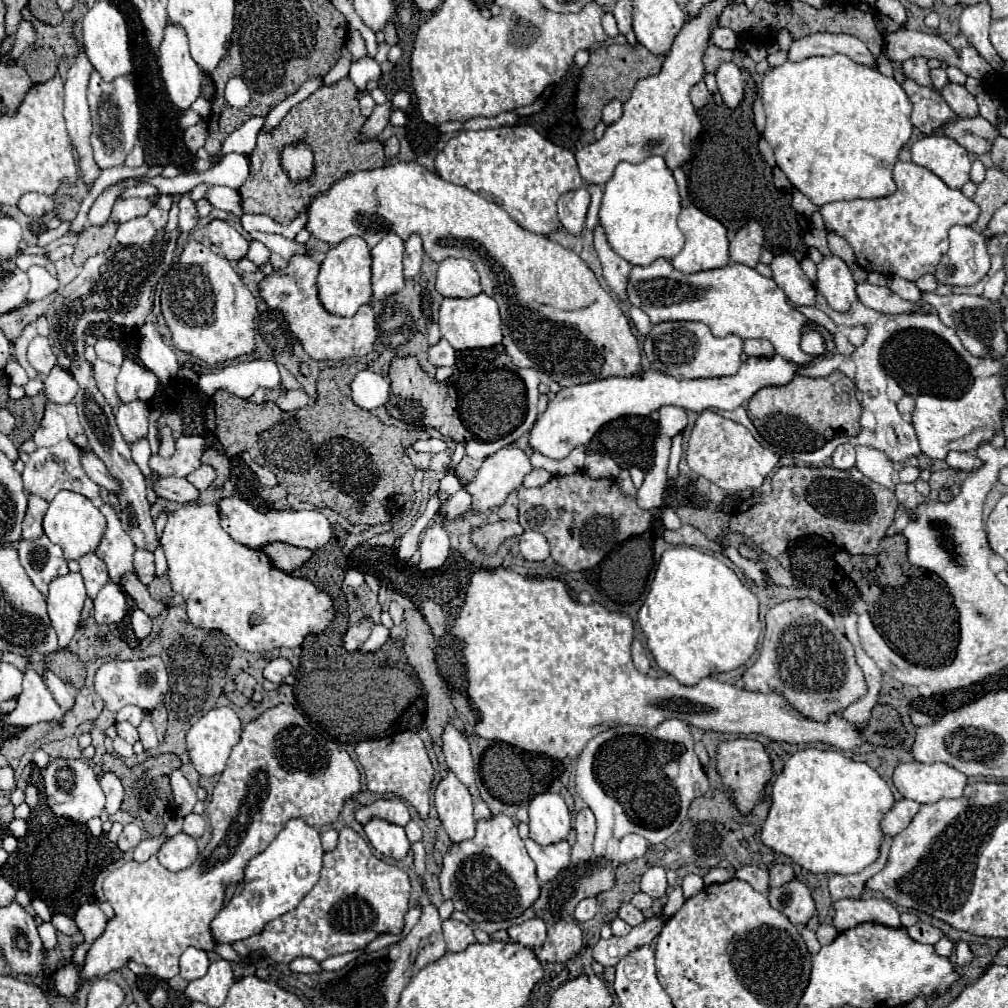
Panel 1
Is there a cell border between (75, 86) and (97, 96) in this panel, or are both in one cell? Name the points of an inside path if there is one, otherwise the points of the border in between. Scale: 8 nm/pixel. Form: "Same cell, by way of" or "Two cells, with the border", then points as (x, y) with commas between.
Two cells, with the border (95, 70), (90, 77), (88, 85), (87, 102), (91, 113), (91, 122), (93, 123), (90, 135), (93, 158), (101, 170)

